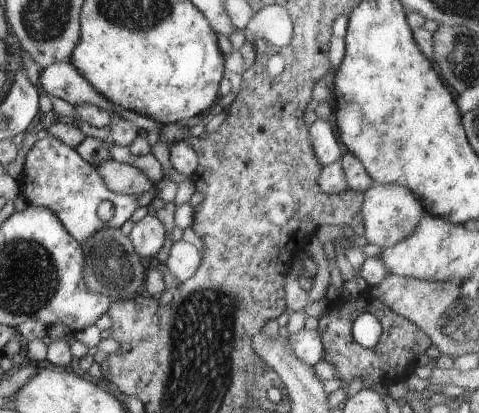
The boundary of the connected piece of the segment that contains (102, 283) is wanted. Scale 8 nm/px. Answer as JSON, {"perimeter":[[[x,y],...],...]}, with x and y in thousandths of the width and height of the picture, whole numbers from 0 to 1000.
{"perimeter":[[[215,550],[169,588],[177,639],[173,673],[190,707],[228,717],[234,729],[269,726],[303,700],[303,668],[309,656],[294,639],[294,622],[278,605],[273,581],[248,554]]]}

